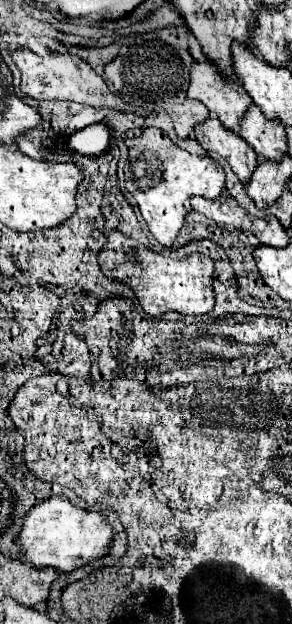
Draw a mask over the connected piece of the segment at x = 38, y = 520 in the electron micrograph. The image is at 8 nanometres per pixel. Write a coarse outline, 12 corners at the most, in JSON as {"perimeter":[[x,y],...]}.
{"perimeter":[[50,497],[18,543],[40,569],[72,573],[110,553],[98,511]]}

